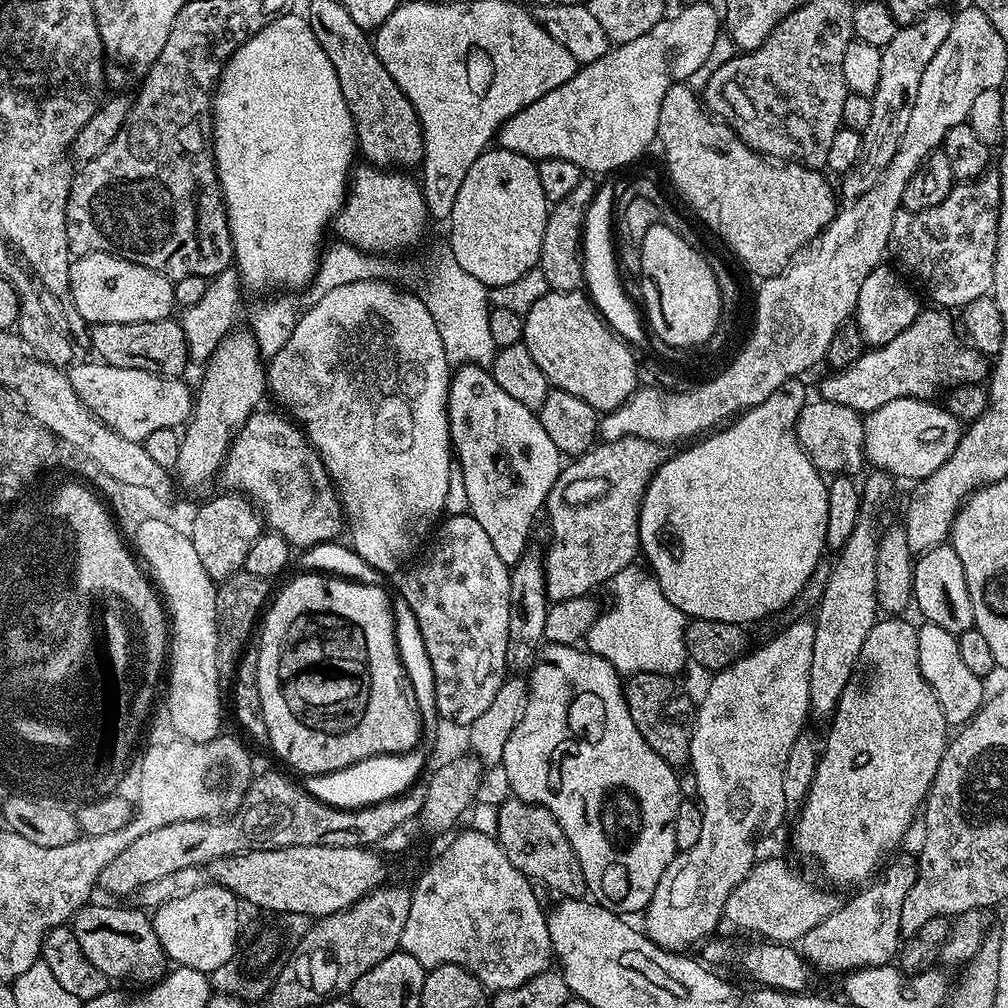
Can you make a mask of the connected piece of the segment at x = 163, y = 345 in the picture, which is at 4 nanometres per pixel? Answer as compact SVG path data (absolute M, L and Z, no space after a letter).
M176 318L158 322L110 322L91 325L90 348L91 351L96 351L97 361L130 370L159 372L162 376L179 377L180 371L190 364L184 325Z

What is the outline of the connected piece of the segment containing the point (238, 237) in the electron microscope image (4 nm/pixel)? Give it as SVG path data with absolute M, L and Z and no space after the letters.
M296 14L277 16L265 28L258 30L258 34L242 42L238 50L234 50L234 54L224 66L220 79L216 81L216 90L212 97L210 143L212 157L216 159L220 193L224 196L224 209L228 215L228 225L232 235L234 268L241 285L245 289L253 288L256 292L264 292L267 288L276 288L272 290L304 288L315 278L316 267L320 264L320 247L324 244L324 231L327 228L329 231L337 212L344 206L344 194L348 191L350 173L358 156L354 122L350 118L346 98L342 98L342 86L338 86L338 74L334 74L334 66L330 66L330 58L326 58L326 50L318 46L318 38L314 38L314 30L310 30L307 19L303 15L292 15Z

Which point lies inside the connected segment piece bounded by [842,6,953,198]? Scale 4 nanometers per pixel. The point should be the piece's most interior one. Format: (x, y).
(904, 59)

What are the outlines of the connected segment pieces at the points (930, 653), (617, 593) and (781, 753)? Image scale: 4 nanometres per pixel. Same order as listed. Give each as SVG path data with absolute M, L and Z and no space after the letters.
M924 622L916 629L918 634L918 666L922 670L922 678L930 682L934 694L938 698L938 706L942 706L942 714L950 726L963 726L975 716L980 705L986 699L985 681L973 674L958 651L958 642L953 632L942 630L942 626Z
M639 564L620 570L610 582L612 604L603 609L590 633L591 647L612 661L621 674L662 674L675 677L689 663L686 650L688 618L664 594L655 575Z
M796 618L789 628L784 628L769 644L764 644L760 649L749 651L747 654L735 660L728 667L723 668L721 672L715 673L711 677L712 681L708 684L708 689L704 692L704 697L698 700L696 710L696 722L692 726L690 739L688 744L688 756L692 759L690 769L698 778L698 803L702 814L702 835L699 836L698 842L694 842L694 846L690 846L690 850L685 852L677 851L674 859L670 862L670 866L666 866L666 870L662 874L662 878L658 878L658 886L654 890L654 894L650 898L648 907L643 913L642 923L643 931L653 940L660 948L665 948L667 952L687 953L688 948L692 948L696 943L707 941L713 935L712 932L724 920L724 907L726 906L726 898L730 898L730 894L734 890L734 886L738 886L738 882L742 882L746 878L746 874L756 863L758 853L756 853L756 831L763 824L769 824L770 827L776 828L783 822L786 817L786 809L784 799L782 798L782 770L786 770L786 757L790 754L790 746L794 746L794 742L799 738L800 733L805 731L807 720L810 720L810 658L814 658L814 630L815 623L808 618Z

